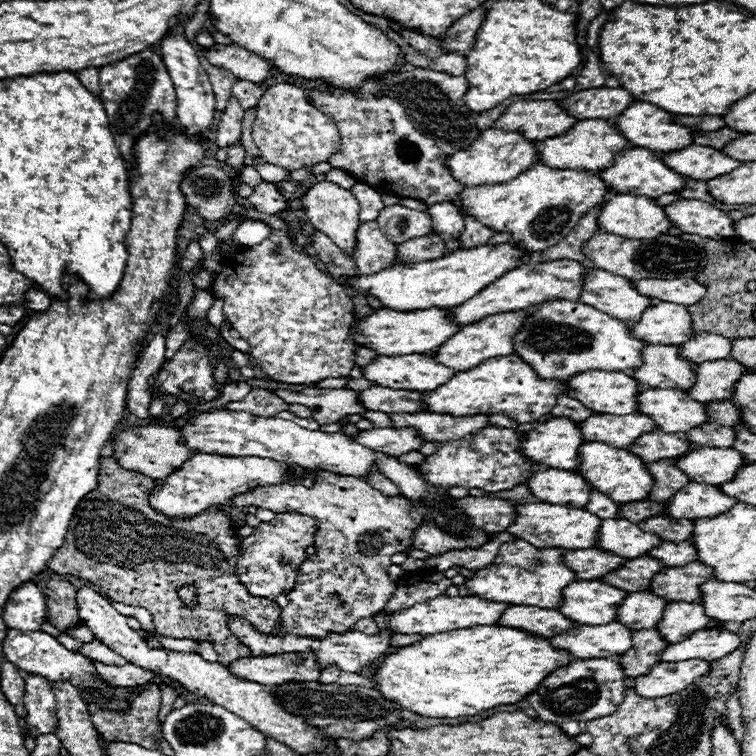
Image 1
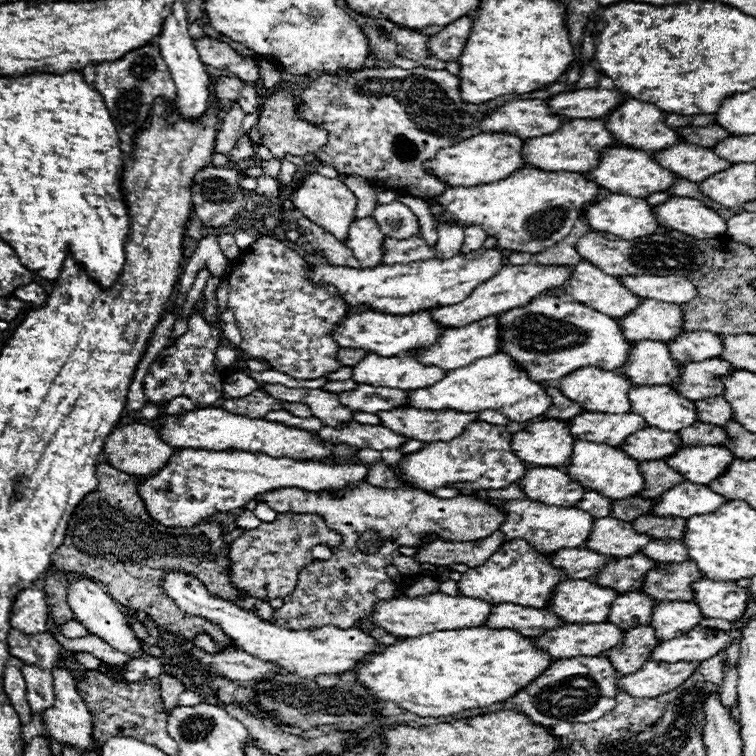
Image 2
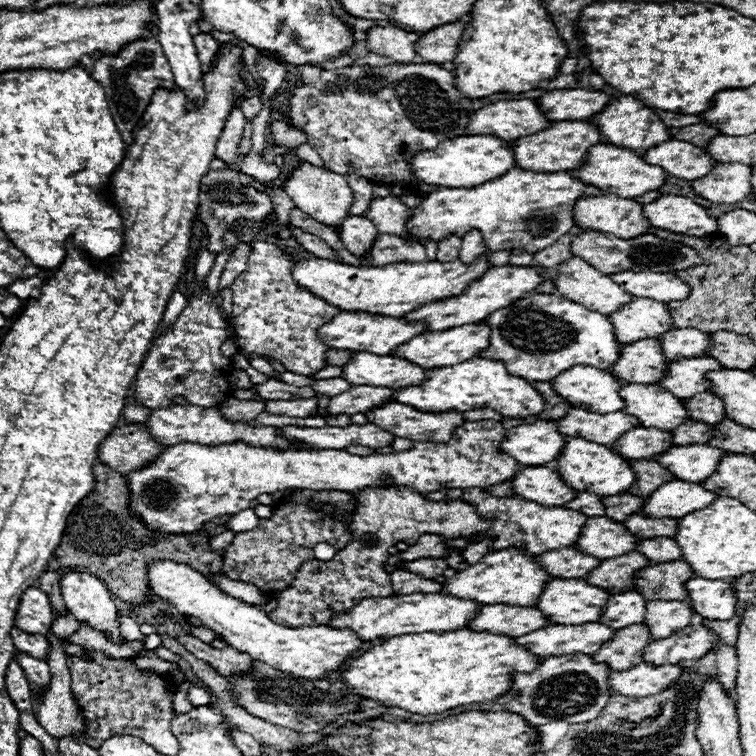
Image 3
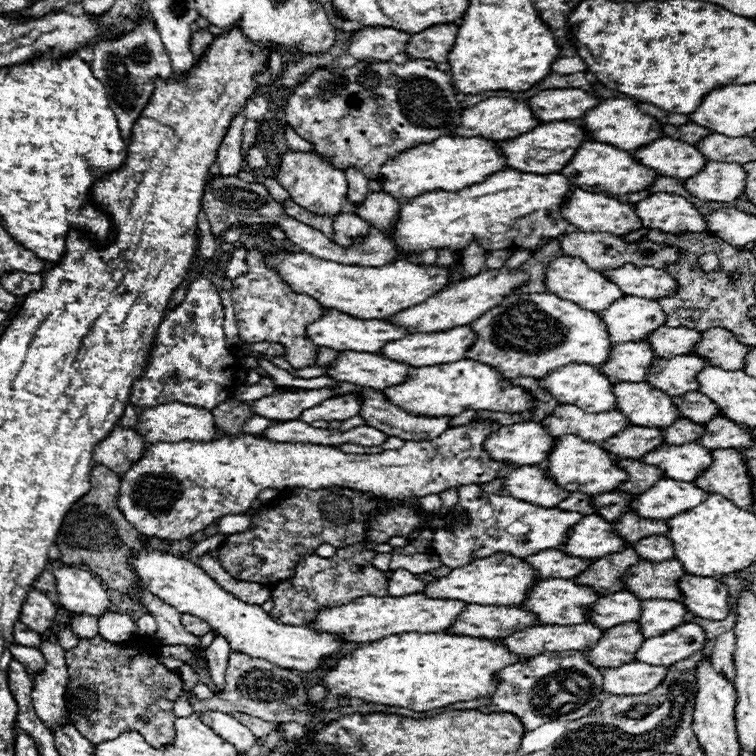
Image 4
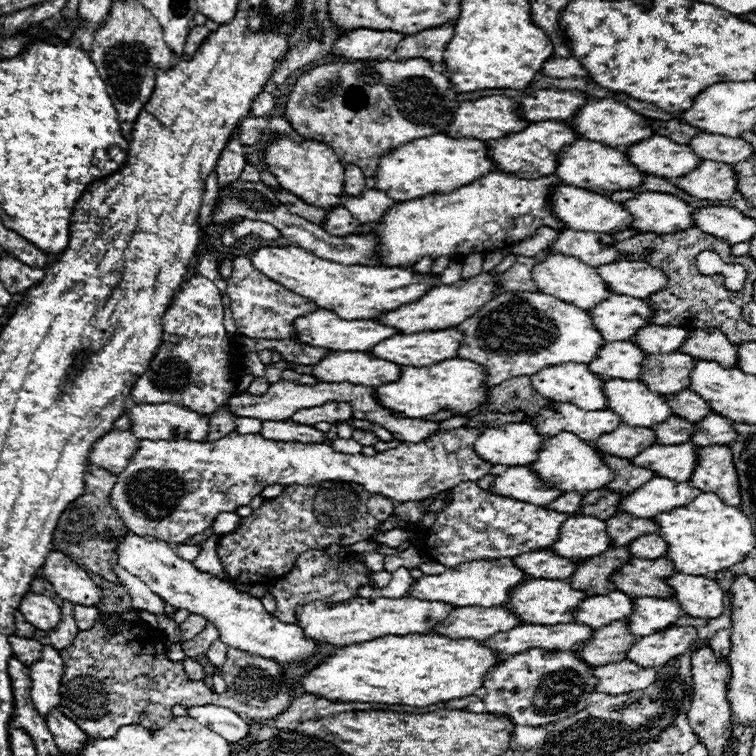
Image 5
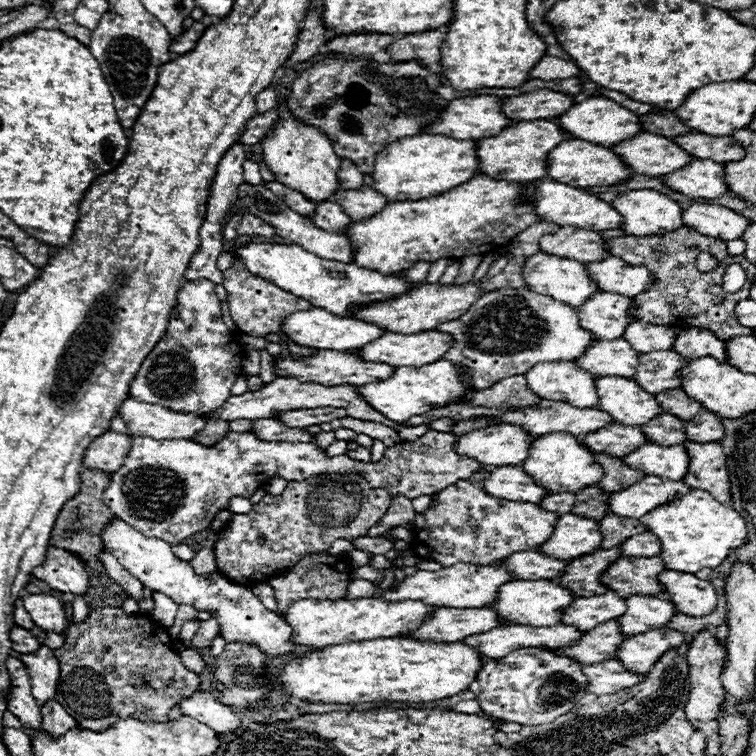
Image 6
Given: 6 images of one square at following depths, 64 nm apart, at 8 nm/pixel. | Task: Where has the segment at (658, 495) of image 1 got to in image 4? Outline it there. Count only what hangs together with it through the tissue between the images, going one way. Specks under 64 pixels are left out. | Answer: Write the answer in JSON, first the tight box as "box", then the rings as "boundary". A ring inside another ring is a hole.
{"box":[618,458,666,496],"boundary":[[[622,458],[622,460],[618,460],[618,468],[628,472],[628,480],[618,486],[618,492],[626,492],[626,494],[632,494],[632,496],[638,496],[640,492],[648,490],[656,480],[666,478],[664,472],[660,472],[656,466],[640,464],[638,460]]]}

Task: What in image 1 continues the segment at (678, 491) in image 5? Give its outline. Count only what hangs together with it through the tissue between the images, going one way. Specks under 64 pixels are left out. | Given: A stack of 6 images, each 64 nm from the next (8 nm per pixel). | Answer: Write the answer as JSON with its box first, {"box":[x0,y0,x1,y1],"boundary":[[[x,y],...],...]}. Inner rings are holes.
{"box":[666,482,736,520],"boundary":[[[692,482],[666,502],[666,516],[696,520],[700,516],[716,516],[726,512],[732,504],[736,504],[736,500],[722,494],[716,486]]]}

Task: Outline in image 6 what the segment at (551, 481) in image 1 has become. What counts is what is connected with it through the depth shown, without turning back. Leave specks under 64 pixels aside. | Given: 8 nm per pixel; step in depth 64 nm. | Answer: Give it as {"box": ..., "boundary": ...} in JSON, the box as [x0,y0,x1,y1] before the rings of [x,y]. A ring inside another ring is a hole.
{"box":[482,466,548,504],"boundary":[[[500,466],[488,472],[482,490],[494,498],[532,504],[538,504],[548,494],[548,490],[536,488],[536,484],[532,484],[532,478],[520,466]]]}

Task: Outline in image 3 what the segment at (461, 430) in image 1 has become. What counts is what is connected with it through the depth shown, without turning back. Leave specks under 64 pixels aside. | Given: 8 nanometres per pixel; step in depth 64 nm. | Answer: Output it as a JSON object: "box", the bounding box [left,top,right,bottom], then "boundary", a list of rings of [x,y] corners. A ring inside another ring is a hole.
{"box":[366,402,464,442],"boundary":[[[386,402],[368,410],[366,418],[390,434],[414,442],[446,442],[450,440],[452,430],[464,424],[460,412],[430,414],[398,402]]]}

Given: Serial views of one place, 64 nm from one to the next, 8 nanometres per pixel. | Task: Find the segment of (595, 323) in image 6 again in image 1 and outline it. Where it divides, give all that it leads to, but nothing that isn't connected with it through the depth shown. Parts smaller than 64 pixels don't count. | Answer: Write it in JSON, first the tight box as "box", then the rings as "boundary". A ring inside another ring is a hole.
{"box":[628,302,694,346],"boundary":[[[654,302],[644,310],[636,324],[628,322],[628,326],[632,334],[642,342],[678,346],[694,336],[690,322],[690,314],[684,306],[672,302]]]}

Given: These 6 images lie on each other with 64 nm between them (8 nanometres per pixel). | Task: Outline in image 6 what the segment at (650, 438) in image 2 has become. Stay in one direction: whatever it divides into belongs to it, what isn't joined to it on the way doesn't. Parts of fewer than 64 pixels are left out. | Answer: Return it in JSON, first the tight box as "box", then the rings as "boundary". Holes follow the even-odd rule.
{"box":[580,424,648,458],"boundary":[[[608,424],[606,428],[600,428],[598,432],[590,432],[580,438],[580,442],[590,448],[592,452],[610,454],[614,458],[626,456],[626,452],[636,450],[636,446],[648,442],[640,428],[636,426],[624,426],[624,424]]]}

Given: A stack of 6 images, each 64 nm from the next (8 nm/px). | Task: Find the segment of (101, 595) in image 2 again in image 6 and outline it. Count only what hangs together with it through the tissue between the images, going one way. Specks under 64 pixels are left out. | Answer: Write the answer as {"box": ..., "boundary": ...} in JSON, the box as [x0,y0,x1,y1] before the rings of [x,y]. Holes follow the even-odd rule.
{"box":[30,546,88,596],"boundary":[[[48,546],[44,562],[30,574],[58,592],[70,592],[78,596],[88,592],[88,574],[84,562],[76,554],[56,546]]]}

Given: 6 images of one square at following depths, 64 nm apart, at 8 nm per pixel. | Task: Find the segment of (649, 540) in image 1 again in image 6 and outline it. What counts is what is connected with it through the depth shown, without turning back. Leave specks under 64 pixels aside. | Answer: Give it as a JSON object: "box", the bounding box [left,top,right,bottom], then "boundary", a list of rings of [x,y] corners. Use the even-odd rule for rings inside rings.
{"box":[538,514,602,560],"boundary":[[[560,514],[552,538],[540,544],[538,552],[556,560],[572,560],[576,556],[596,552],[600,548],[600,540],[602,534],[598,532],[598,524],[594,520]]]}

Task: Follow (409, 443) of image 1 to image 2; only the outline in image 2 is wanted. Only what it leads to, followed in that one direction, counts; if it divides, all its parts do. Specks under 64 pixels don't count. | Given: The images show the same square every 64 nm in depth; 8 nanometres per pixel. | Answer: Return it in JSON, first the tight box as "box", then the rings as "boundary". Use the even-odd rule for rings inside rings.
{"box":[314,422,408,450],"boundary":[[[350,422],[346,428],[330,428],[322,426],[318,432],[314,432],[322,440],[330,440],[334,444],[350,444],[358,448],[372,448],[372,450],[396,450],[400,444],[404,444],[408,438],[384,428],[384,426],[370,426],[370,424],[358,424]]]}

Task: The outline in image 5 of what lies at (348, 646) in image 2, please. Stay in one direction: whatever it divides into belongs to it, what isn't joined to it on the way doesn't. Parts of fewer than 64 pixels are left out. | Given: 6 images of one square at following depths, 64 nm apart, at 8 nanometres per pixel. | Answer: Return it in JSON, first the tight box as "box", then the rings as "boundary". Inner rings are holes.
{"box":[116,530,320,664],"boundary":[[[128,530],[124,536],[120,536],[116,554],[122,568],[126,568],[132,576],[138,576],[154,594],[172,604],[176,610],[186,608],[212,622],[218,628],[222,642],[232,648],[254,652],[284,664],[306,662],[320,646],[314,640],[306,640],[296,624],[284,624],[274,614],[266,612],[258,598],[230,586],[226,580],[198,572],[192,562],[178,558],[174,548],[162,540],[146,540]]]}

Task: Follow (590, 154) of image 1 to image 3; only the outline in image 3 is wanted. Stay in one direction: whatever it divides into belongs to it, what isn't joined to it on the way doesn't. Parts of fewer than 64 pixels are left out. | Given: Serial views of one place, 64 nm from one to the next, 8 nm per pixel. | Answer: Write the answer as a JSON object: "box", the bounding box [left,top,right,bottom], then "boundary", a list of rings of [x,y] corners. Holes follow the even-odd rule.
{"box":[512,122,600,172],"boundary":[[[552,122],[550,128],[540,130],[536,134],[518,138],[512,142],[512,154],[516,166],[532,172],[562,172],[580,166],[586,160],[586,152],[590,146],[600,144],[600,132],[590,122]]]}

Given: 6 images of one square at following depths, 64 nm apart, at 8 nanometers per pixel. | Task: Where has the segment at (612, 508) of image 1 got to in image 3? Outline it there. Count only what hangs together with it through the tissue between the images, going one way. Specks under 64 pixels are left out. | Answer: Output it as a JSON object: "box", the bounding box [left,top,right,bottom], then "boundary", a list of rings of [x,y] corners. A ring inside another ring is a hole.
{"box":[564,492,604,516],"boundary":[[[580,492],[574,500],[564,504],[564,508],[578,510],[586,516],[604,516],[604,506],[600,506],[600,496],[592,496],[592,492]]]}

